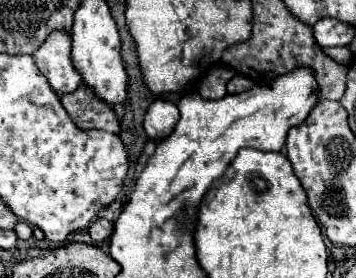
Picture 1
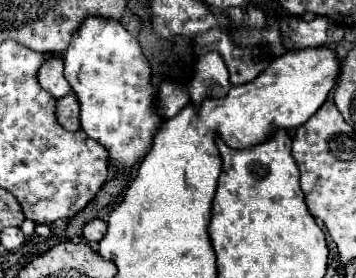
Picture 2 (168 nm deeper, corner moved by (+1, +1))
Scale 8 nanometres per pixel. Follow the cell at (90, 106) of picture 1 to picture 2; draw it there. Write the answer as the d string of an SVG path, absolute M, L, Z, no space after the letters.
M68 93L58 99L56 103L56 117L62 127L68 131L78 131L80 129L80 105L74 93Z

